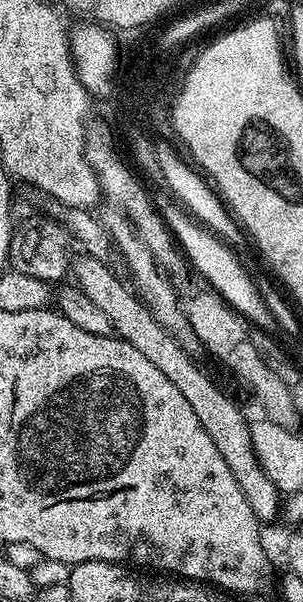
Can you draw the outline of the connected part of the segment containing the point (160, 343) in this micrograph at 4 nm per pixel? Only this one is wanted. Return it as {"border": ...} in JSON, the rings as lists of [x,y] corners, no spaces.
{"border":[[[80,256],[71,261],[72,284],[107,314],[116,336],[131,343],[135,351],[140,351],[158,371],[163,371],[163,375],[171,379],[171,383],[175,383],[175,387],[179,387],[179,392],[183,394],[183,399],[187,399],[191,411],[199,415],[203,431],[211,435],[215,451],[219,451],[219,455],[223,455],[223,463],[231,467],[231,475],[235,475],[235,483],[239,483],[239,491],[243,491],[247,503],[251,503],[251,511],[255,511],[258,522],[273,521],[277,513],[279,517],[283,509],[283,494],[275,487],[275,483],[271,483],[256,458],[249,435],[250,422],[245,421],[240,407],[189,359],[188,353],[177,343],[178,338],[157,322],[153,313],[146,308],[145,302],[105,266],[108,264],[102,258]]]}

